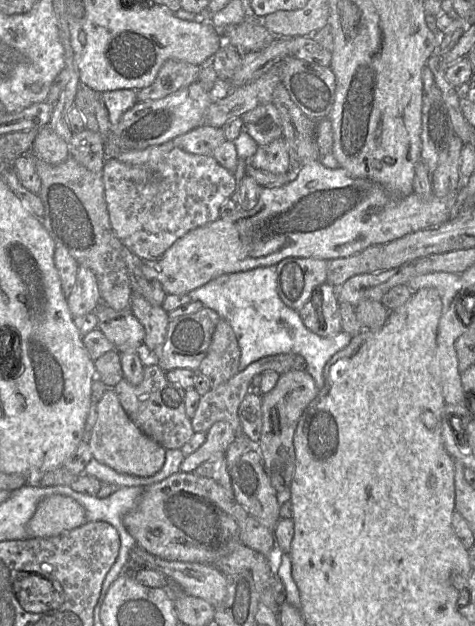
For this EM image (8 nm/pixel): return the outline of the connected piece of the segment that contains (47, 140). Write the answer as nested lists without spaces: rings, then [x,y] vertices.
[[[46,125],[38,129],[30,152],[44,162],[56,165],[69,157],[69,144]]]

